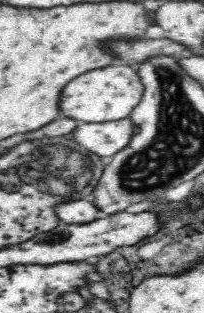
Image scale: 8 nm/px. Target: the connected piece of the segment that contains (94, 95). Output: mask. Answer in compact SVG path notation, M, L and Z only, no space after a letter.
M109 65L105 69L93 69L91 73L83 73L63 89L61 111L65 117L77 119L81 123L107 123L131 117L133 109L143 99L145 87L141 83L141 75L135 73L129 65Z

